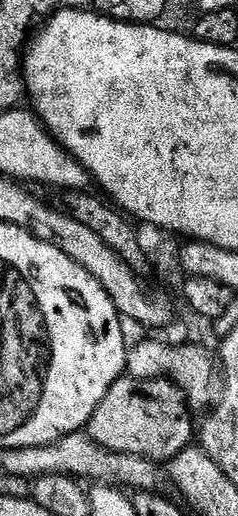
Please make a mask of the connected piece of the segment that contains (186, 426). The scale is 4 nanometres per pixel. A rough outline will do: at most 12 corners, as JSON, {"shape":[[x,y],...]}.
{"shape":[[123,377],[84,430],[166,465],[196,423],[169,378]]}

